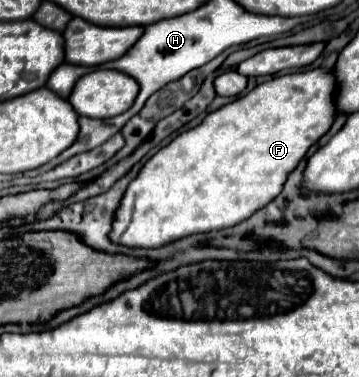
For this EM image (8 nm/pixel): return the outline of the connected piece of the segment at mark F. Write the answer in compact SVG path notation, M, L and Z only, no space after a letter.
M317 68L277 76L235 102L207 114L197 128L179 134L145 162L121 198L109 240L129 248L159 248L191 234L223 230L243 222L281 192L287 174L305 156L309 146L331 128L335 118L333 92L335 80L331 72Z

